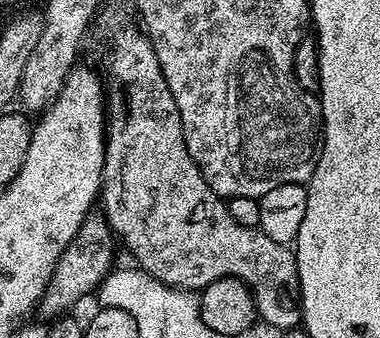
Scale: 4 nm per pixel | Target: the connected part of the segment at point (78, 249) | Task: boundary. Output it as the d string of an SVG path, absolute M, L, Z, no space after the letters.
M104 214L86 215L79 233L75 233L75 237L69 242L67 249L55 265L53 275L49 278L49 284L45 290L45 296L41 298L39 311L49 315L48 317L61 317L68 312L65 310L72 303L79 302L84 295L92 296L106 275L114 270L113 243L115 247L115 236Z

